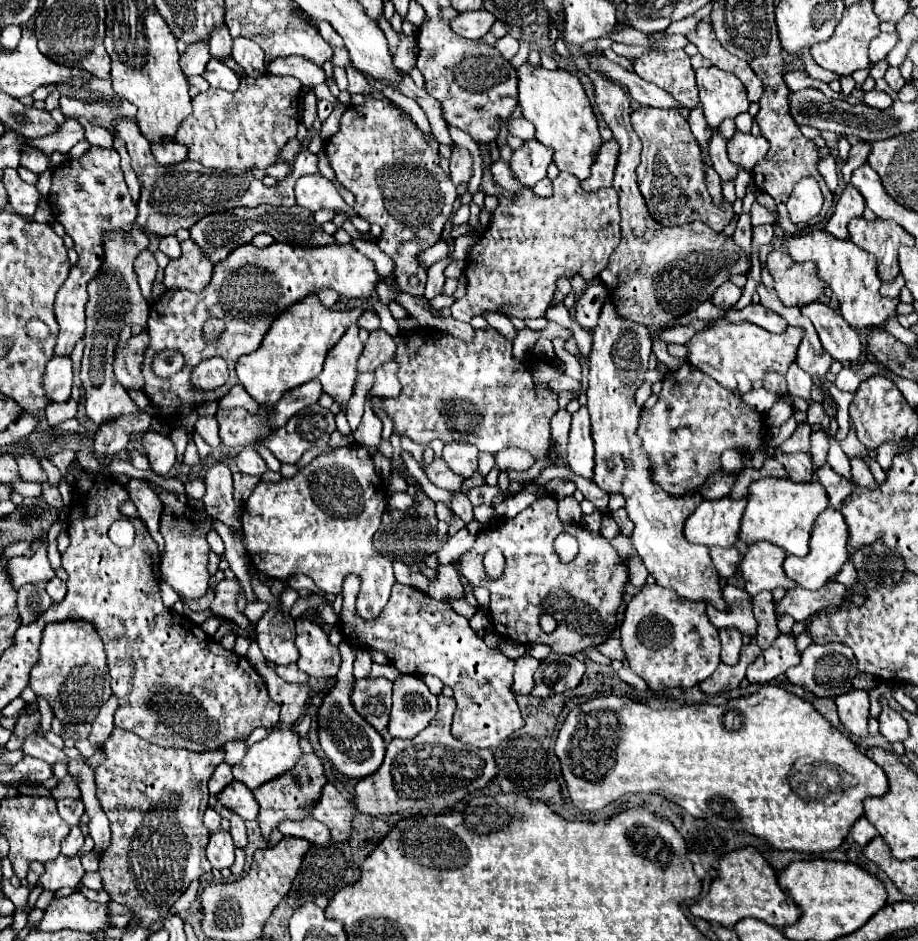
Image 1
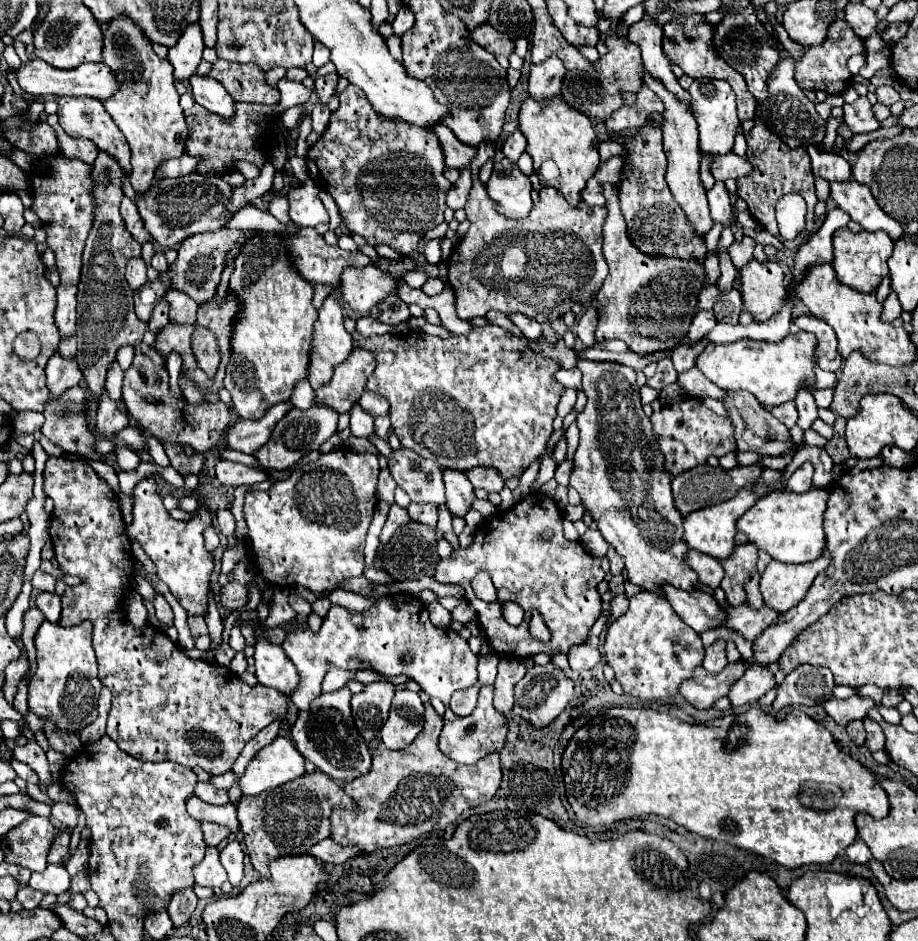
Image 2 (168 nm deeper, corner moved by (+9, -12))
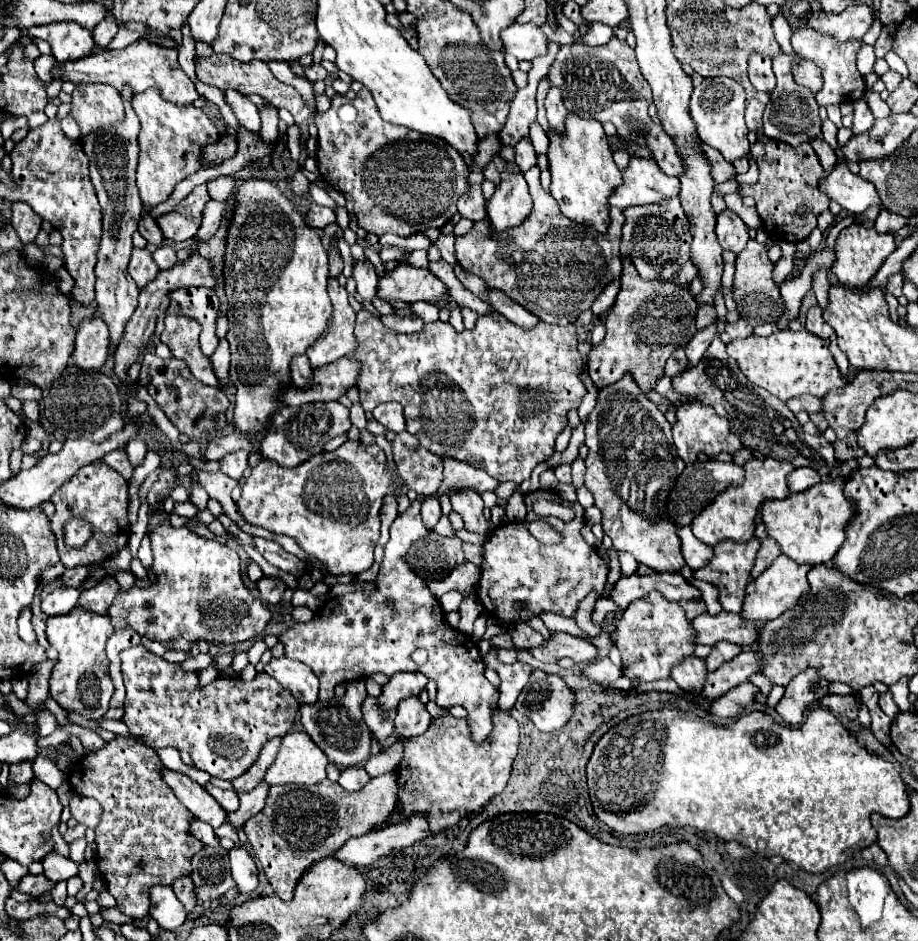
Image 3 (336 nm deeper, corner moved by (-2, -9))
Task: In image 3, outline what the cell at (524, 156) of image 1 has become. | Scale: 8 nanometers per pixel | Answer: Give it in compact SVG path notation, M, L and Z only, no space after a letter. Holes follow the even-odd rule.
M503 174L503 186L499 186L487 202L491 232L503 232L519 226L529 212L531 194L523 174Z

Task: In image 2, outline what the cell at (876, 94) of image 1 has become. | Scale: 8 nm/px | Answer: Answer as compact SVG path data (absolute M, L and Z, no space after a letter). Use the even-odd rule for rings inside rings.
M858 97L854 103L844 105L844 123L852 133L870 133L880 129L880 121L876 119L872 105L866 97Z

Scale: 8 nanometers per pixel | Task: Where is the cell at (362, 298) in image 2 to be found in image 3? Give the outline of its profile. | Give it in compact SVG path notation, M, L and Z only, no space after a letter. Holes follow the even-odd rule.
M399 264L393 272L387 272L379 278L377 296L383 300L401 300L401 302L417 302L425 300L431 304L441 302L449 296L447 286L435 278L429 268L415 268L407 264Z

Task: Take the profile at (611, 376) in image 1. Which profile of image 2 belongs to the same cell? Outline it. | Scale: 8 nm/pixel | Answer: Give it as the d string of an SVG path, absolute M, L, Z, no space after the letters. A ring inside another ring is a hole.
M578 361L578 369L584 375L582 389L588 397L588 403L576 419L580 427L580 443L574 455L570 487L580 493L582 505L594 517L604 539L626 559L626 573L630 583L660 597L666 595L664 585L674 585L676 589L694 593L698 585L698 575L686 563L688 547L682 543L684 517L674 505L670 487L672 479L668 477L668 473L662 471L664 457L660 457L660 451L656 449L650 419L644 415L640 405L636 371L632 367L612 361Z

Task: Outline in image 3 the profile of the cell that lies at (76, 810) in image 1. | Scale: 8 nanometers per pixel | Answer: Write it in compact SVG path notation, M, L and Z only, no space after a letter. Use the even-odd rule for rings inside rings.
M73 796L71 802L69 802L69 810L71 810L71 816L89 826L89 828L95 828L99 824L99 818L101 818L101 804L95 800L95 798L87 798L87 796Z

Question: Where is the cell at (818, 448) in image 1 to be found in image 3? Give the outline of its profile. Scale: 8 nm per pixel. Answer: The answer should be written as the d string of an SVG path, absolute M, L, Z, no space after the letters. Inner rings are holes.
M795 468L791 474L787 474L789 492L803 492L819 482L821 482L819 474L815 474L815 470L811 468Z

